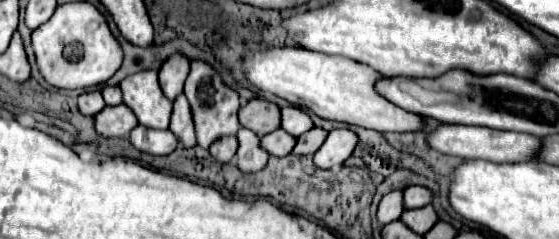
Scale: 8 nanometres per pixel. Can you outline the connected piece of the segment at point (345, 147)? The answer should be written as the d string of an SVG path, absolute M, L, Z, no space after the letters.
M341 128L341 130L331 130L325 144L313 154L313 160L319 168L335 168L341 166L355 150L359 138L353 130Z

